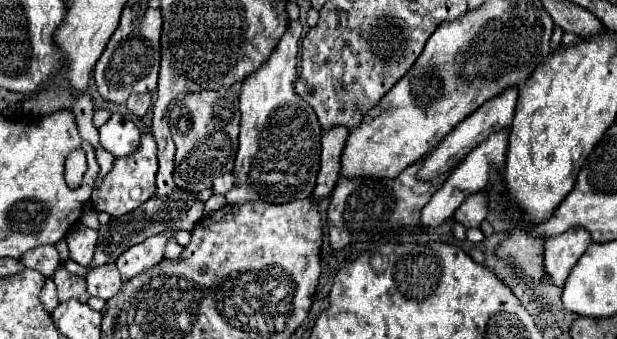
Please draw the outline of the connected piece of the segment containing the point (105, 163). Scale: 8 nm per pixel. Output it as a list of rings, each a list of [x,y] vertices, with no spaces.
[[[99,145],[98,150],[96,150],[96,160],[98,160],[98,164],[100,164],[100,170],[98,170],[98,174],[96,174],[96,182],[98,182],[98,180],[104,180],[104,176],[112,170],[114,156],[112,156],[112,154],[108,154],[108,152]]]

